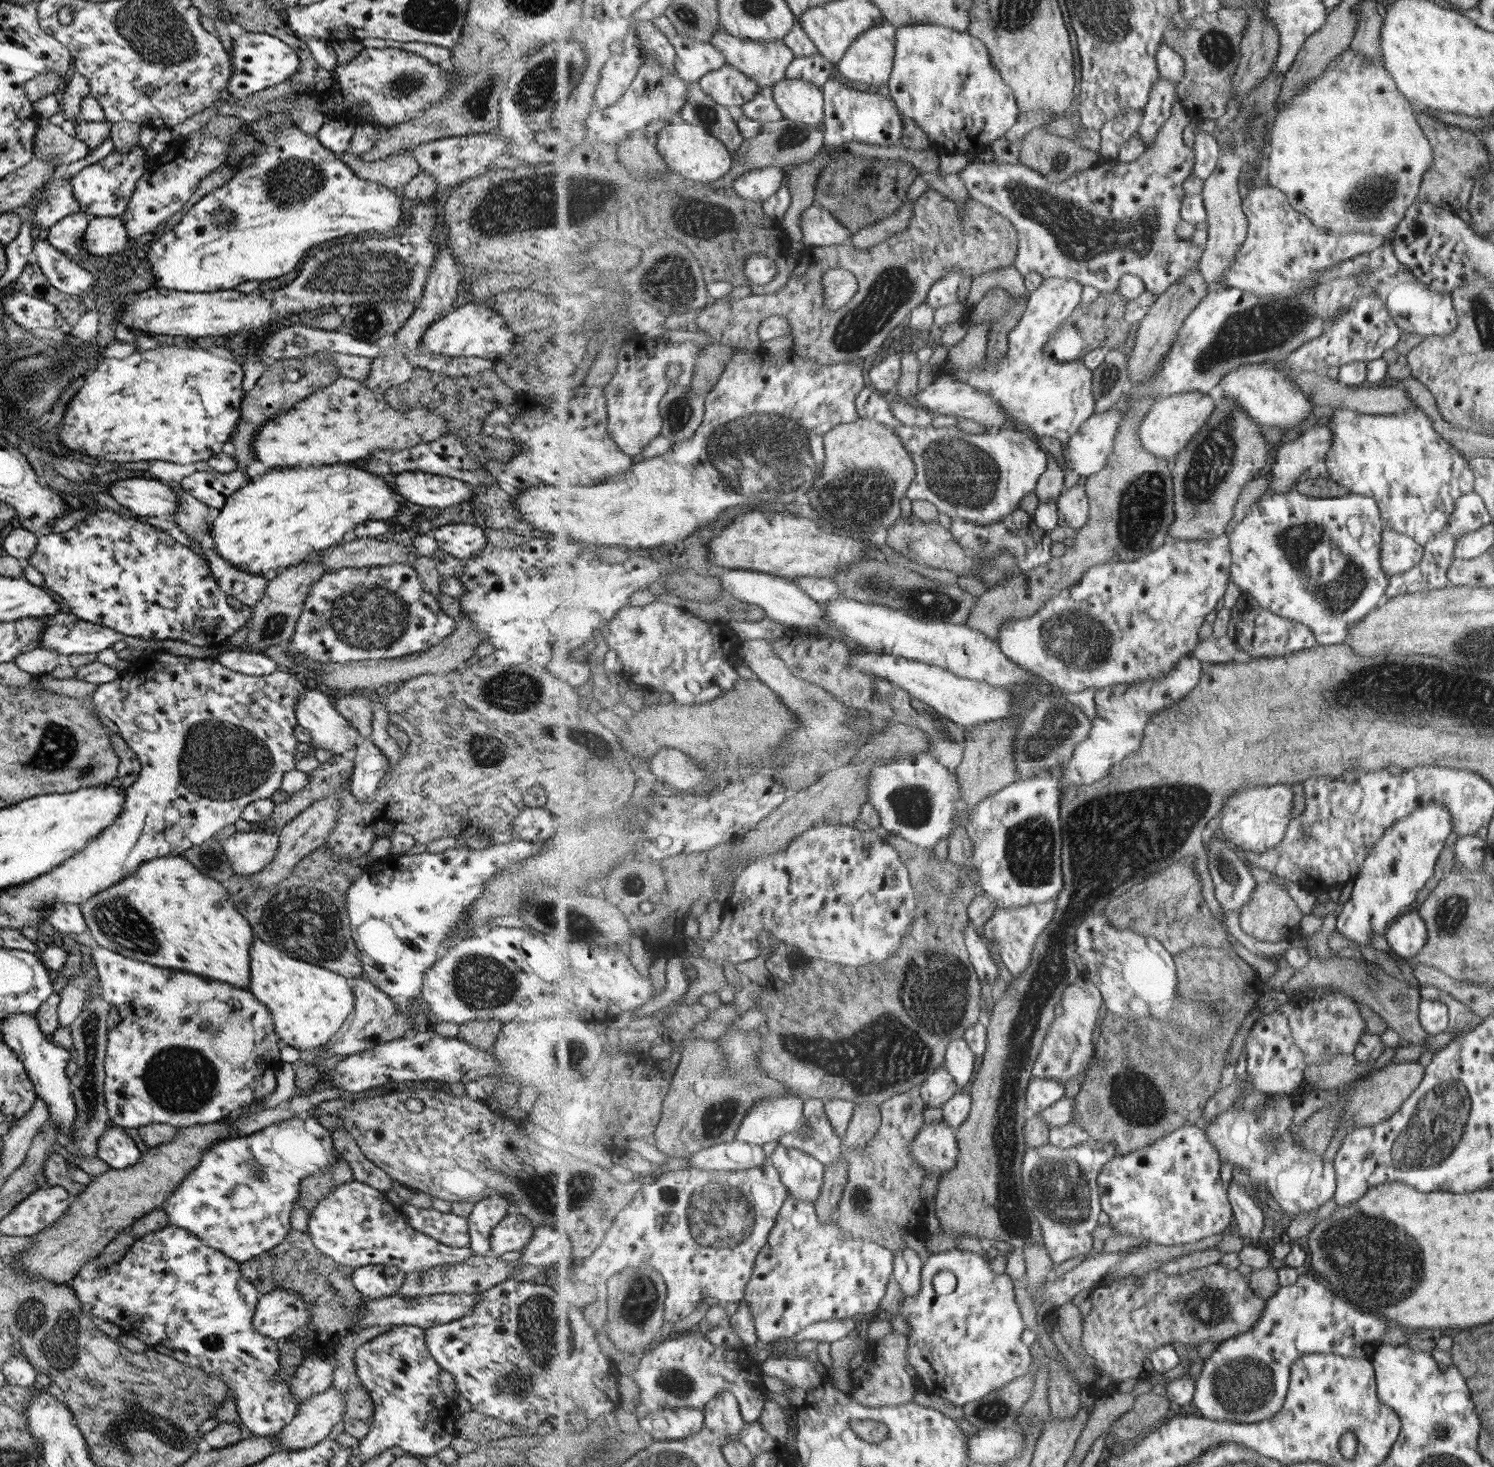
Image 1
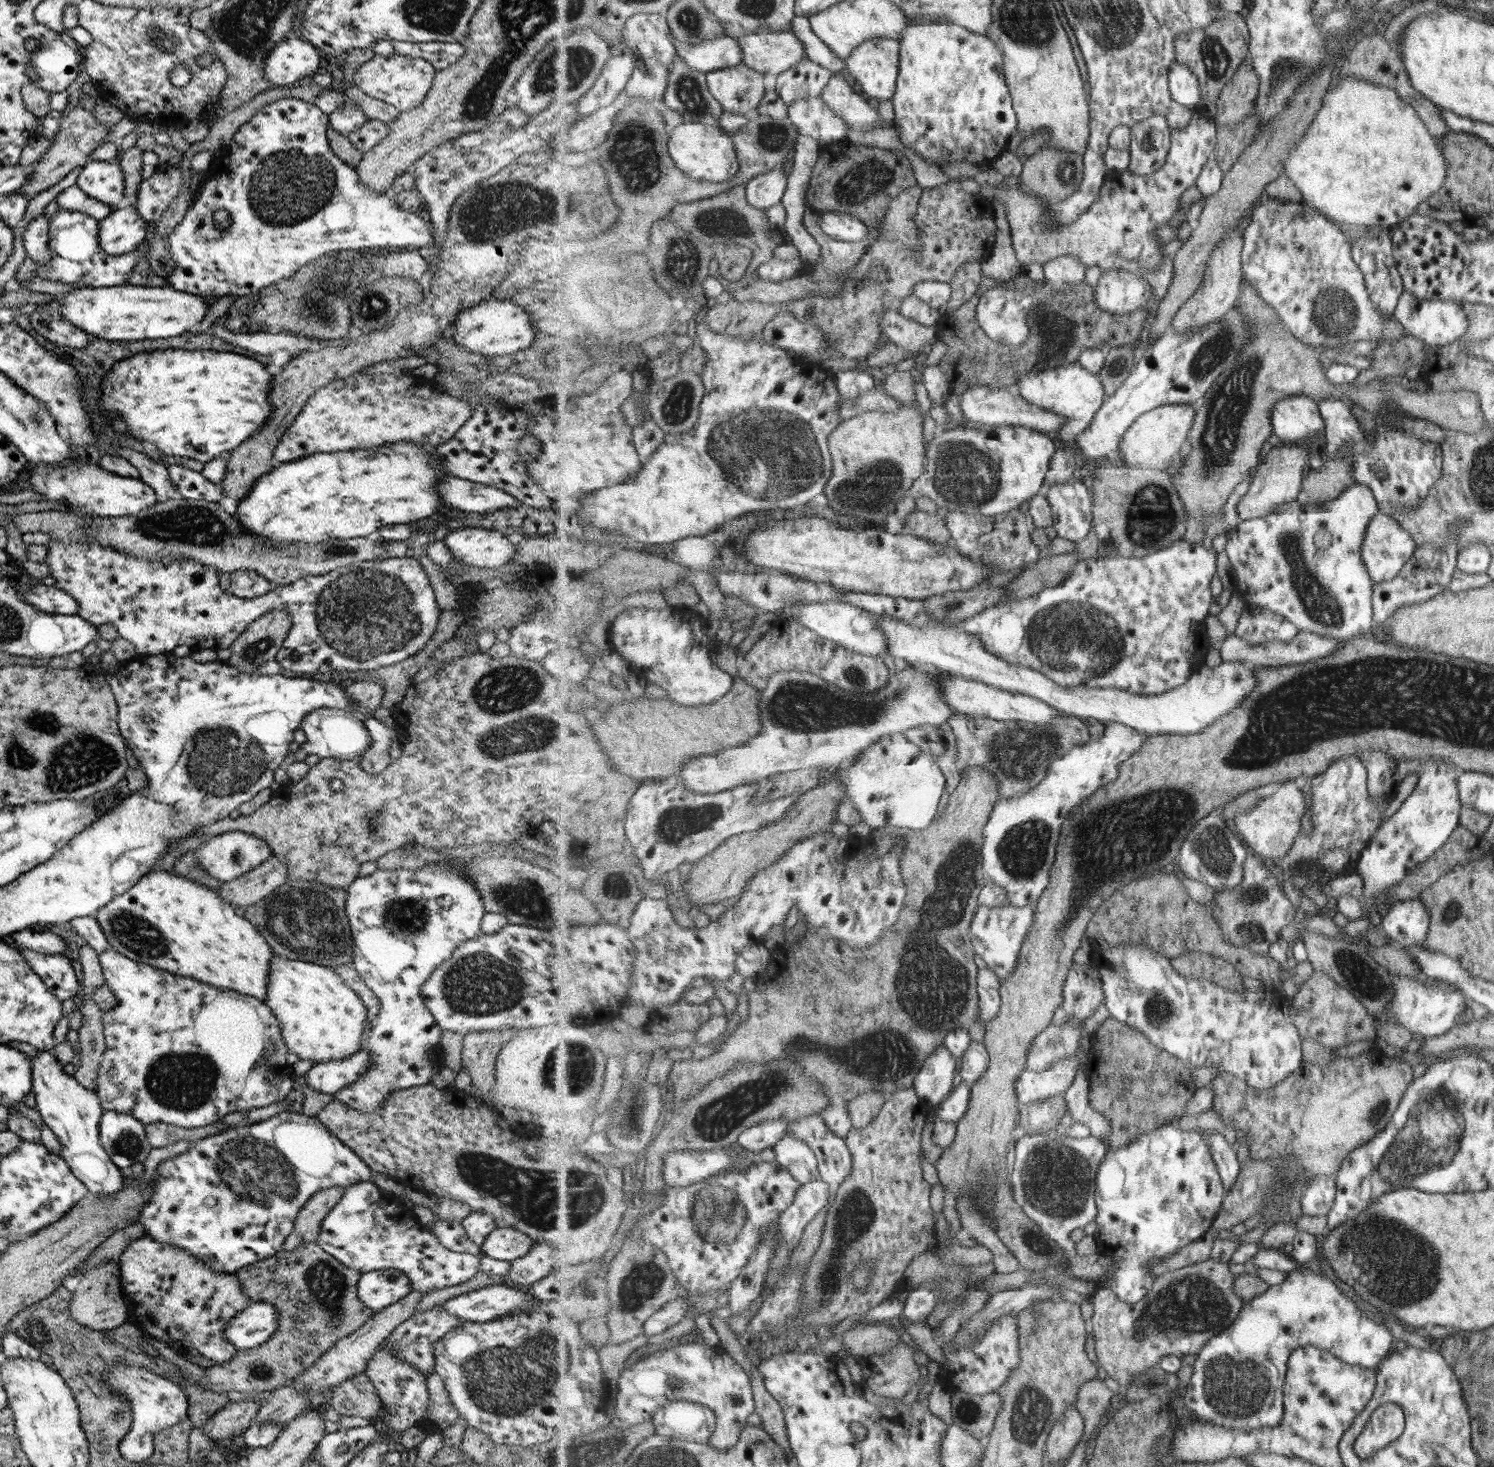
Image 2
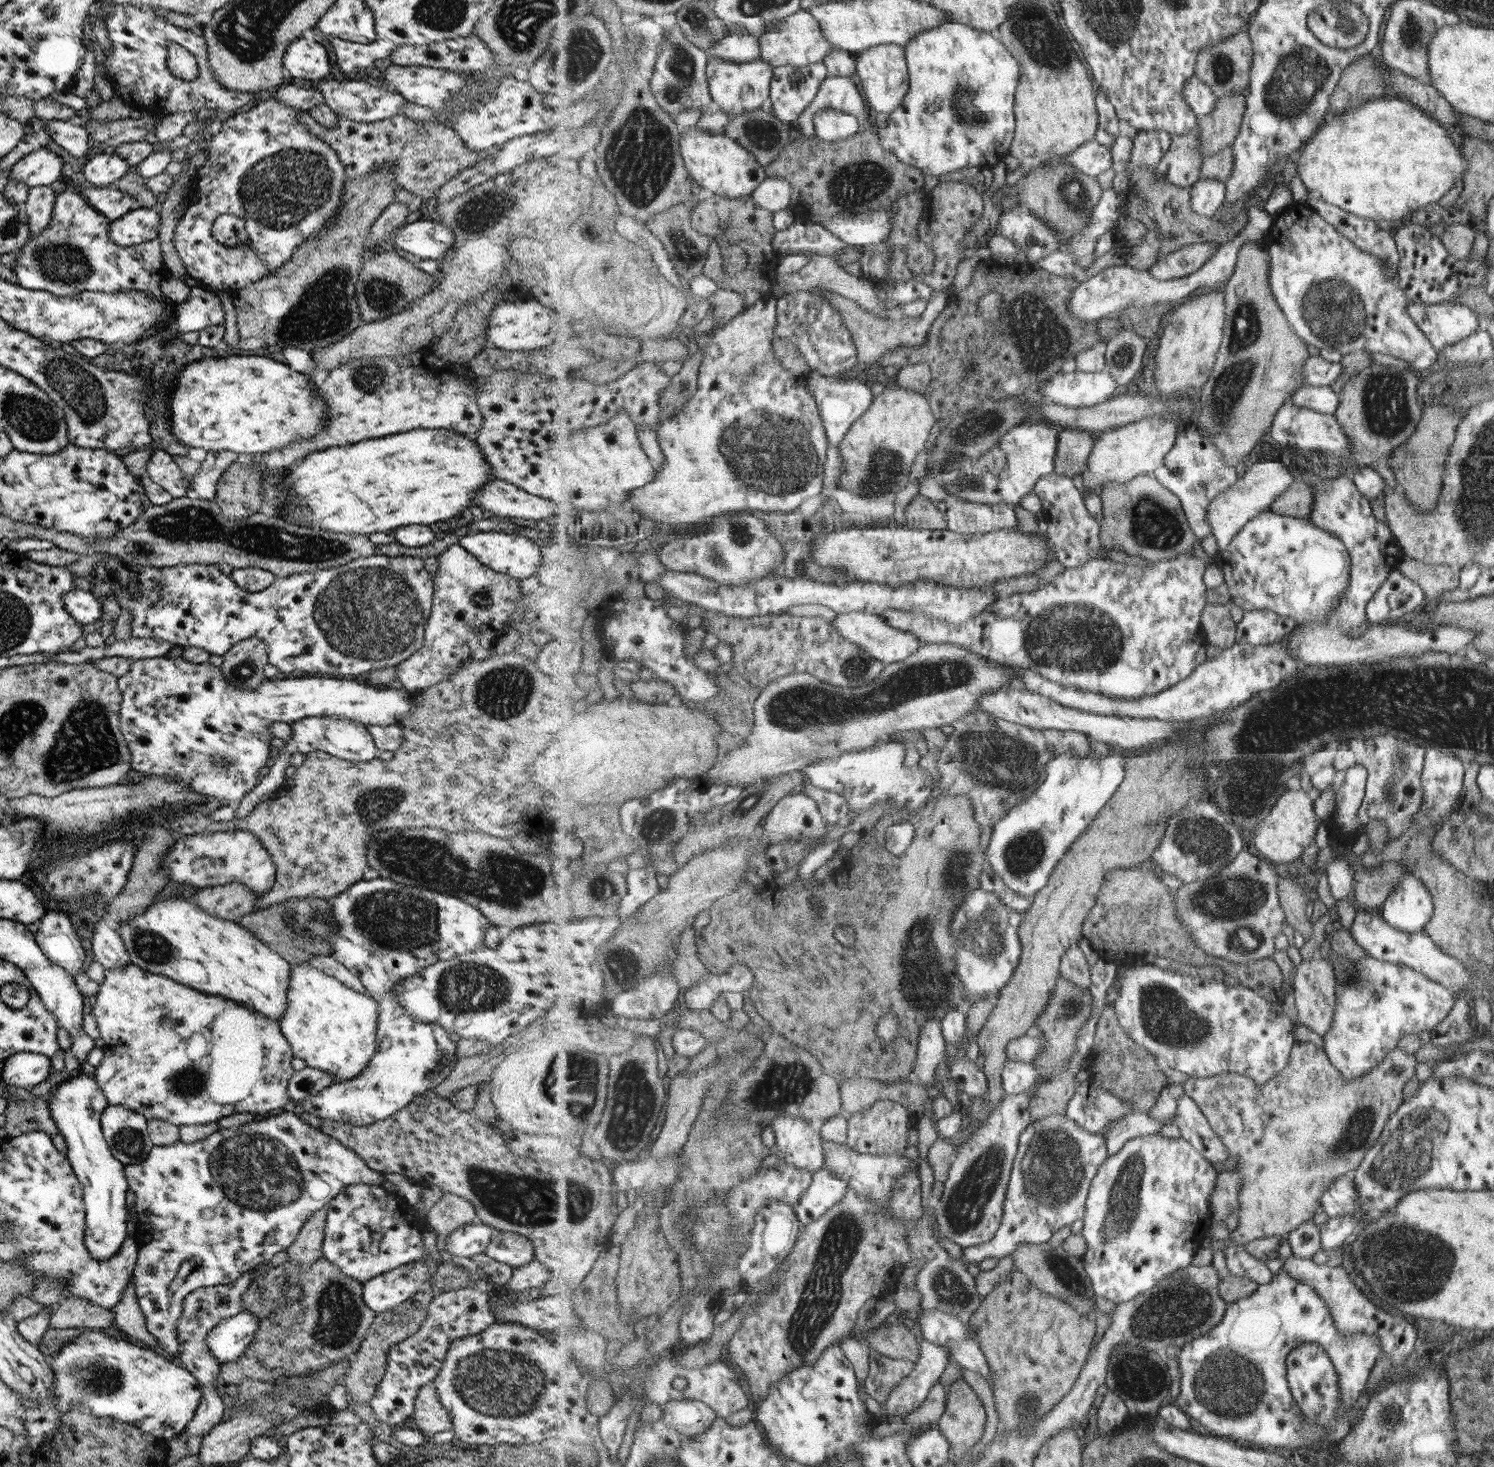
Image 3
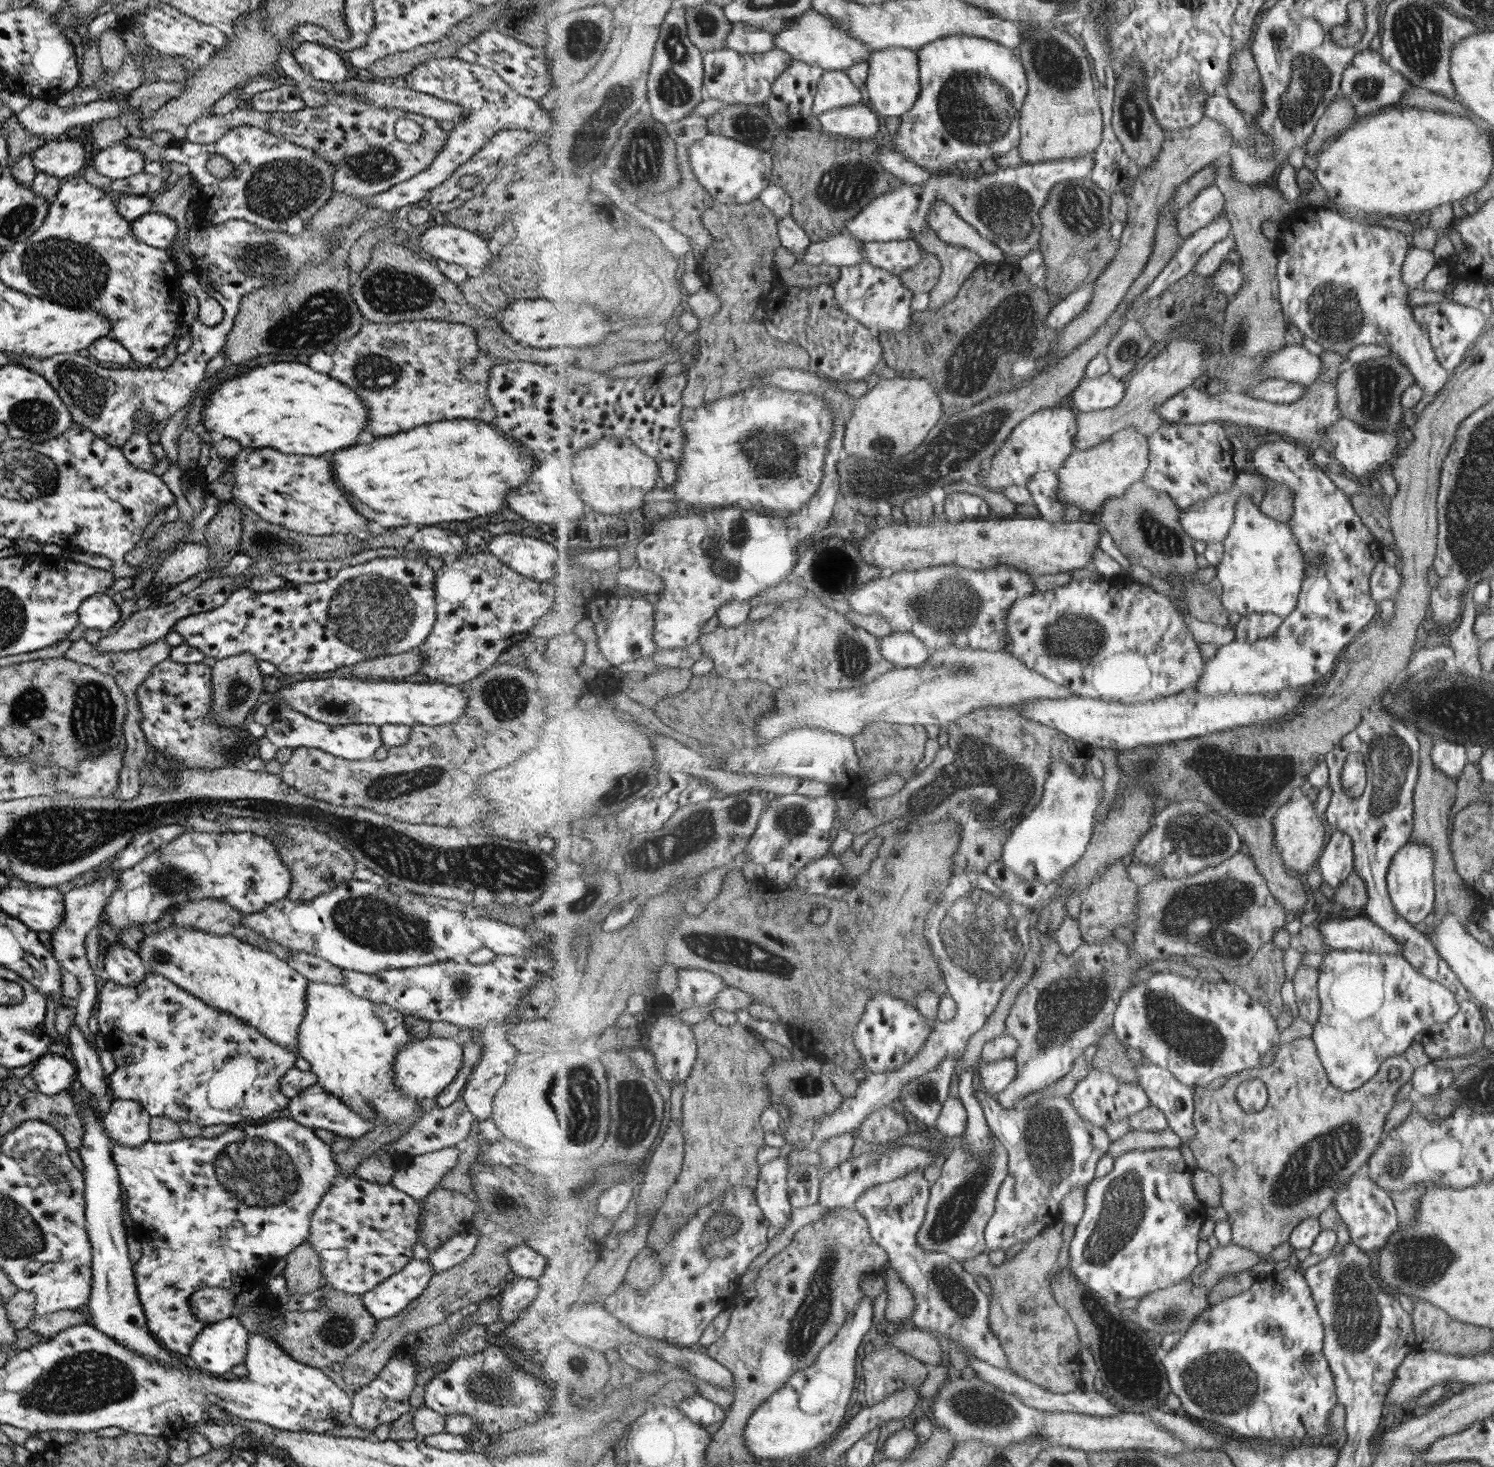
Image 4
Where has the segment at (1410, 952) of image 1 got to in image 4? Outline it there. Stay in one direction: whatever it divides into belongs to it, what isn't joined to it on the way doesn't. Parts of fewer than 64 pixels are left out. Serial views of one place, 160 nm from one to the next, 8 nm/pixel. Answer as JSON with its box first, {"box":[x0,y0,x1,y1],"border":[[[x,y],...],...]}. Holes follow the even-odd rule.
{"box":[1387,842,1433,927],"border":[[[1408,842],[1401,846],[1401,851],[1393,857],[1391,867],[1387,876],[1388,892],[1390,893],[1396,911],[1401,914],[1401,919],[1417,927],[1417,922],[1421,922],[1433,908],[1433,853],[1428,847],[1430,844],[1422,842]]]}

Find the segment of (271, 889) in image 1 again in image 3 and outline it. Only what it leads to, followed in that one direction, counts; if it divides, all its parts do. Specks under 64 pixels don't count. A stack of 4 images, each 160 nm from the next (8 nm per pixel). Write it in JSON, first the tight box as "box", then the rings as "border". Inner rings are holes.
{"box":[236,896,337,965],"border":[[[313,896],[287,898],[281,904],[255,909],[240,916],[236,923],[267,948],[273,949],[285,962],[295,965],[305,964],[311,956],[331,956],[332,948],[327,939],[337,931],[329,899]]]}

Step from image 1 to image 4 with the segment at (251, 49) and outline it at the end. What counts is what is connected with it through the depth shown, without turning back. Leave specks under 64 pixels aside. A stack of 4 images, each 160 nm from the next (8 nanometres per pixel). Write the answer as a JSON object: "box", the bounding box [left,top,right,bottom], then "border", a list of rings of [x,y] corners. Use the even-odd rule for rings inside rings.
{"box":[292,41,347,83],"border":[[[304,41],[293,50],[292,55],[301,70],[315,80],[338,83],[346,79],[347,67],[336,50]]]}

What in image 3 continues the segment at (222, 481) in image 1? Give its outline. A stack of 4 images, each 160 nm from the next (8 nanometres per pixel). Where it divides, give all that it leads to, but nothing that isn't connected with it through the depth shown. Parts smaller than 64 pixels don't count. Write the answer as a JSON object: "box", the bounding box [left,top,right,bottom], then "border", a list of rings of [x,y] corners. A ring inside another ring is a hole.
{"box":[145,450,194,498],"border":[[[154,450],[145,467],[147,476],[158,484],[172,498],[194,495],[190,478],[184,475],[173,462],[171,456],[163,451]]]}

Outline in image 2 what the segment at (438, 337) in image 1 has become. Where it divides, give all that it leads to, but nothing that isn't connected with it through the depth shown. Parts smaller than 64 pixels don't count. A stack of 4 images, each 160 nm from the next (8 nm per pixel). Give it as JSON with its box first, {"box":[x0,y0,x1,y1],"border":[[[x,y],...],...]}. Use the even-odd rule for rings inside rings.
{"box":[450,298,537,359],"border":[[[490,298],[460,310],[451,324],[455,329],[450,337],[457,346],[463,346],[465,350],[479,353],[487,359],[494,355],[513,354],[517,350],[523,350],[531,344],[531,340],[537,338],[529,315],[520,306],[506,300]]]}

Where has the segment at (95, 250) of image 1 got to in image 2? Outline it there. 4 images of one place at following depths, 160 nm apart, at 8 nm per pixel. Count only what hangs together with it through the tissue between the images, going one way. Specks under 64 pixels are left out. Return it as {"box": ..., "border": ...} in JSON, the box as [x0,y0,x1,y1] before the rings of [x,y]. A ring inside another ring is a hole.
{"box":[97,206,147,256],"border":[[[134,206],[115,209],[97,223],[98,245],[109,256],[134,252],[147,225]]]}

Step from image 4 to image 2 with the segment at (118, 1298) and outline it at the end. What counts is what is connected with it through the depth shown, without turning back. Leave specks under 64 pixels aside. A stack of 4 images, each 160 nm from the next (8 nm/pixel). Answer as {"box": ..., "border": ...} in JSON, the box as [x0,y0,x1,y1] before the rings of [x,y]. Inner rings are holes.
{"box":[30,1050,122,1197],"border":[[[49,1050],[37,1051],[30,1058],[30,1092],[35,1099],[35,1109],[58,1140],[61,1147],[60,1157],[73,1176],[88,1190],[87,1195],[110,1197],[121,1188],[122,1172],[109,1160],[99,1142],[98,1122],[104,1111],[100,1100],[95,1092],[83,1088],[71,1075],[66,1074]]]}

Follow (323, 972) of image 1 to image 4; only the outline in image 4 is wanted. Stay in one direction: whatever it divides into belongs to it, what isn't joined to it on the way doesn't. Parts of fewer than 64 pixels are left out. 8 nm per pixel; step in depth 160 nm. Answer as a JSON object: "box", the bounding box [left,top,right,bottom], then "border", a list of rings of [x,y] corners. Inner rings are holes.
{"box":[296,981,418,1132],"border":[[[308,981],[305,989],[305,1012],[296,1032],[298,1056],[309,1063],[316,1076],[316,1084],[327,1093],[341,1099],[347,1108],[358,1112],[361,1118],[371,1121],[374,1127],[391,1121],[407,1132],[418,1120],[415,1115],[416,1096],[404,1096],[394,1086],[392,1064],[396,1052],[411,1038],[403,1027],[404,1015],[380,1003],[373,1003],[351,994],[343,985],[321,981]]]}

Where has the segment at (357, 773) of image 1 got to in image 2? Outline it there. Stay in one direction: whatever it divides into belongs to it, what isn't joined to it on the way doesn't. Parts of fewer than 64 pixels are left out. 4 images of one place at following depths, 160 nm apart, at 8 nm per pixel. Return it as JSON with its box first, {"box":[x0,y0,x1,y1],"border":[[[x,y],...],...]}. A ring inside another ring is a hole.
{"box":[358,717,396,774],"border":[[[373,717],[362,721],[365,730],[369,733],[369,746],[358,756],[360,770],[369,774],[377,774],[389,766],[389,746],[391,738],[396,736],[395,727],[389,727]]]}

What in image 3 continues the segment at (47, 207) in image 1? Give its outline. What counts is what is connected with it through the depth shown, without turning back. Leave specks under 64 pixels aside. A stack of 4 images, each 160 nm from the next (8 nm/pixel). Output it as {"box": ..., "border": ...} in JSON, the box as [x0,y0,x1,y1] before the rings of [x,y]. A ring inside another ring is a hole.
{"box":[78,186,139,221],"border":[[[79,186],[78,192],[87,201],[87,204],[110,221],[139,207],[138,202],[132,196],[109,186],[95,188]]]}

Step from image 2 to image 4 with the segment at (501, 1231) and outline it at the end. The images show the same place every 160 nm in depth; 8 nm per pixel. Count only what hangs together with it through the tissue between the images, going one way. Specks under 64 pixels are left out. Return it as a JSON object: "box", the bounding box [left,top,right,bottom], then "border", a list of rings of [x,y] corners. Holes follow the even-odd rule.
{"box":[506,1243,546,1279],"border":[[[519,1243],[506,1250],[506,1261],[515,1277],[535,1279],[544,1271],[546,1260],[527,1244]]]}

